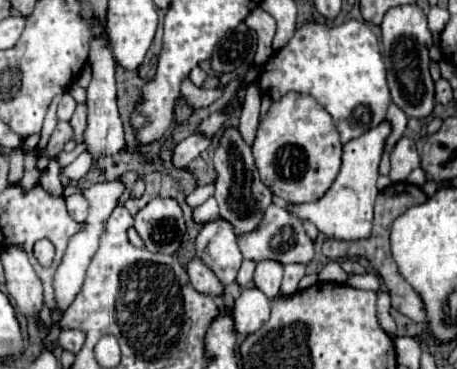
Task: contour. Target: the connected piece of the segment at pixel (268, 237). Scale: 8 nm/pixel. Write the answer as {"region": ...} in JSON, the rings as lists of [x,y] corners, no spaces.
{"region":[[[271,205],[265,211],[265,219],[263,219],[259,229],[255,229],[249,235],[239,235],[239,247],[241,247],[243,257],[253,259],[253,261],[275,259],[275,261],[287,265],[287,263],[295,263],[295,261],[309,263],[313,259],[313,241],[305,233],[299,217],[295,217],[293,213],[289,213],[277,205]]]}

